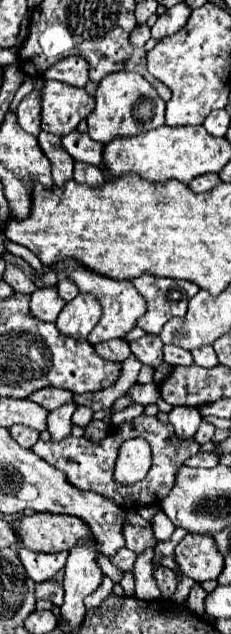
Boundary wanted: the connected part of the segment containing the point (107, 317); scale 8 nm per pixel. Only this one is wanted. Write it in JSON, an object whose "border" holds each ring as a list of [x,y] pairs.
{"border":[[[62,261],[62,265],[58,265],[56,273],[74,281],[76,287],[80,289],[80,293],[90,293],[100,301],[102,319],[92,329],[92,333],[88,337],[88,341],[92,345],[102,343],[102,341],[110,341],[110,339],[122,339],[126,333],[130,333],[136,327],[138,317],[142,317],[142,313],[146,313],[146,301],[134,289],[134,285],[130,281],[110,281],[110,277],[98,277],[94,273],[86,273],[86,269],[82,269],[82,265],[78,265],[78,261]]]}

